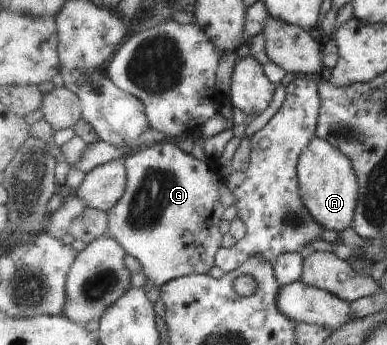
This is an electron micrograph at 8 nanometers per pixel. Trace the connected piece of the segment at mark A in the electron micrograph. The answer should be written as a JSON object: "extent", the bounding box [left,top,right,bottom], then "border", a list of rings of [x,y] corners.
{"extent":[299,136,361,232],"border":[[[317,136],[301,155],[299,168],[301,195],[317,221],[320,221],[325,229],[338,232],[349,227],[354,228],[361,191],[360,179],[352,159],[327,139]]]}

